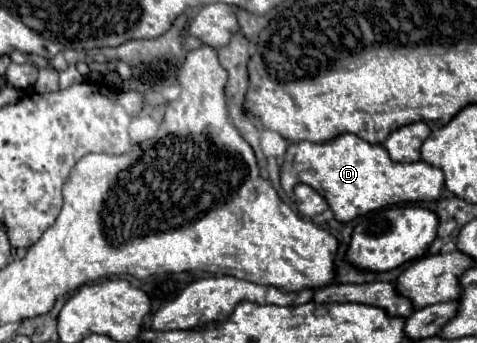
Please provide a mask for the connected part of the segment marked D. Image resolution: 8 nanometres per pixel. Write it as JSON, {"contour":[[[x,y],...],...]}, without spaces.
{"contour":[[[340,134],[324,144],[290,144],[280,168],[280,178],[286,192],[290,192],[296,184],[312,186],[320,196],[324,196],[338,222],[350,222],[356,216],[384,206],[438,200],[440,190],[444,188],[444,174],[438,168],[426,162],[392,162],[380,144],[368,144],[354,134]]]}

